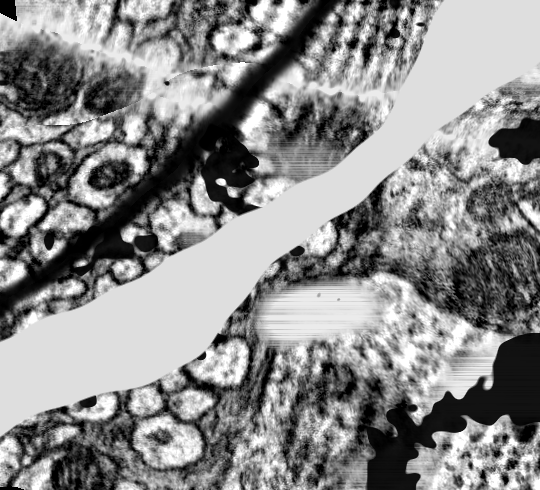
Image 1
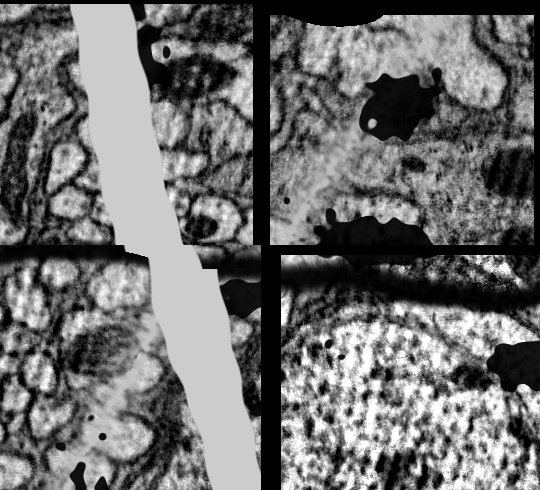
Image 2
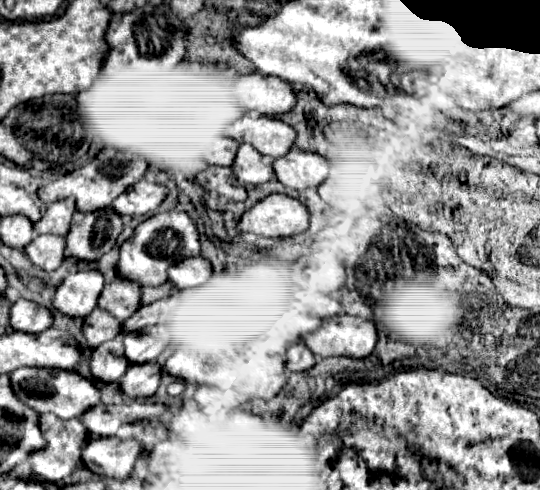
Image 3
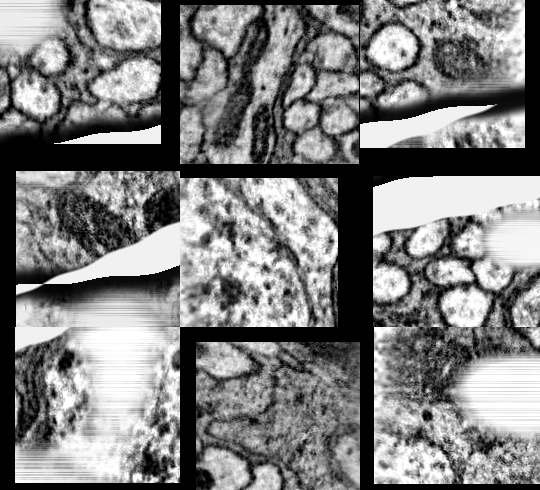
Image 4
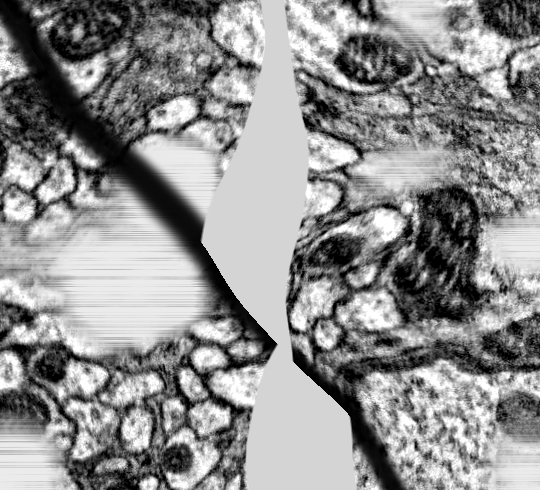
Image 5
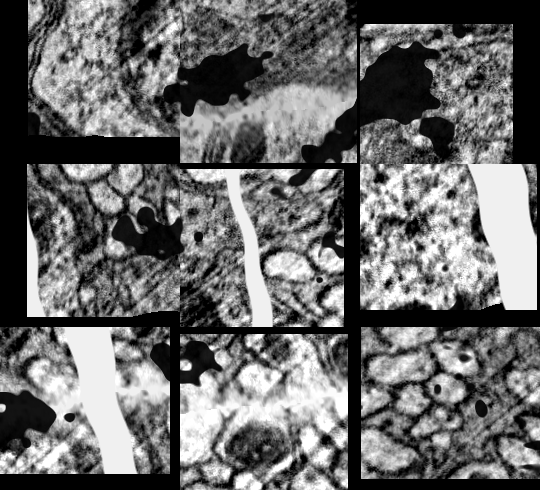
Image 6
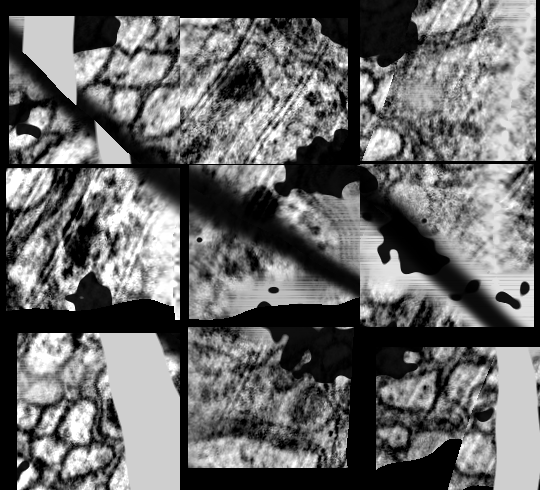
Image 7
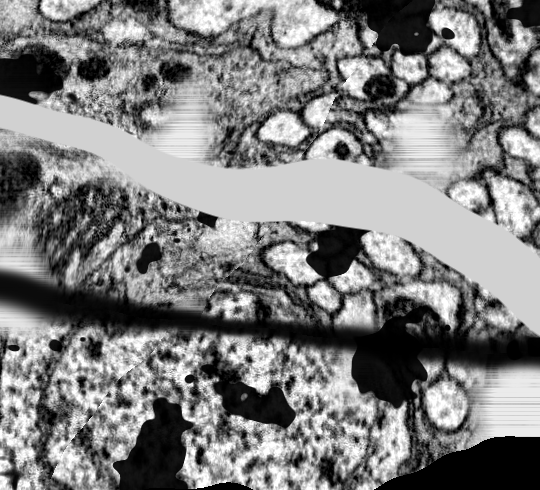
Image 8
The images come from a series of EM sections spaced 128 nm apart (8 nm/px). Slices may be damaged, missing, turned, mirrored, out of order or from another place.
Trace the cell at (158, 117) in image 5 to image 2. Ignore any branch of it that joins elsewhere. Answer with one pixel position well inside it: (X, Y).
(65, 160)

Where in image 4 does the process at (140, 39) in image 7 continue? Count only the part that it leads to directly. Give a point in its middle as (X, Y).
(331, 52)

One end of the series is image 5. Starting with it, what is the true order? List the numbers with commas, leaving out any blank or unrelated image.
5, 1, 3, 6, 7, 8, 2, 4

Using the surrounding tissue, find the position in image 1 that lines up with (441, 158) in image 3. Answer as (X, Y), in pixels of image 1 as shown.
(373, 24)

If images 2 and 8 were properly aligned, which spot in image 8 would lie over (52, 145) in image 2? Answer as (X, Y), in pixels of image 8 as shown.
(477, 18)

